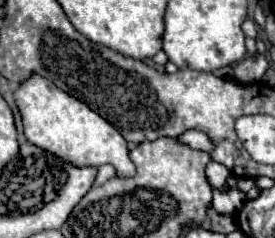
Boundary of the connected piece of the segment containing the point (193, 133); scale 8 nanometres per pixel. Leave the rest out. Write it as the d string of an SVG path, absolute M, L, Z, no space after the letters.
M188 130L178 140L182 140L184 144L190 144L196 150L204 150L204 152L212 152L214 150L212 138L208 134L204 134L204 132L200 132L200 130Z

